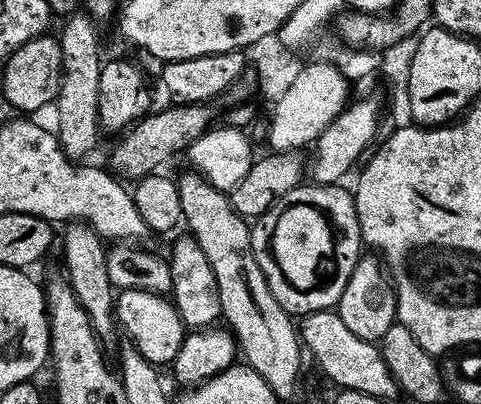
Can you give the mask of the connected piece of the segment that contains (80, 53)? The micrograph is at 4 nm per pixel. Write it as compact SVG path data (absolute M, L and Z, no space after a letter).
M71 16L58 37L62 48L62 75L58 83L58 129L56 136L67 157L82 159L86 152L98 141L98 88L103 62L98 61L98 33L94 30L95 22L85 16Z

